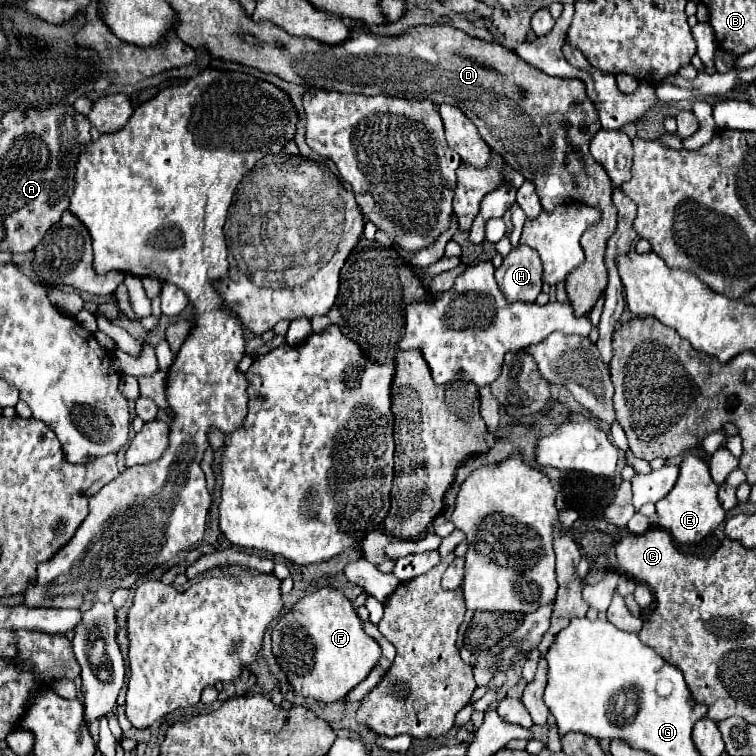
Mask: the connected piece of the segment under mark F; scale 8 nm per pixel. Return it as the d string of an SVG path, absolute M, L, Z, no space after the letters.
M320 588L276 622L272 628L272 654L294 694L318 702L338 702L378 664L380 646L364 634L362 620L342 592Z

